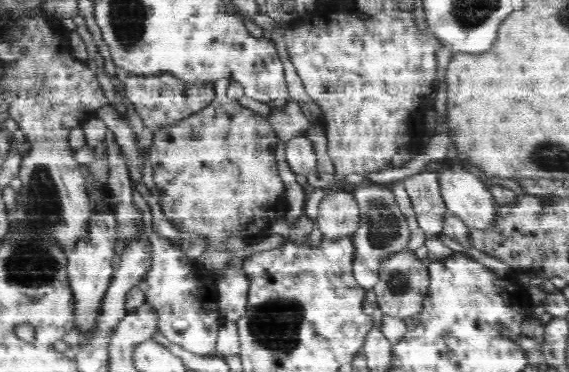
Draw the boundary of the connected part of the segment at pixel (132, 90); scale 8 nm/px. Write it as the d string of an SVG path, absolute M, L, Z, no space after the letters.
M167 70L156 72L156 74L136 74L128 71L124 90L128 100L134 104L136 113L142 118L145 128L157 133L174 124L180 124L186 116L190 118L190 114L202 112L204 108L208 108L216 96L213 84L212 78L210 80L182 80Z

